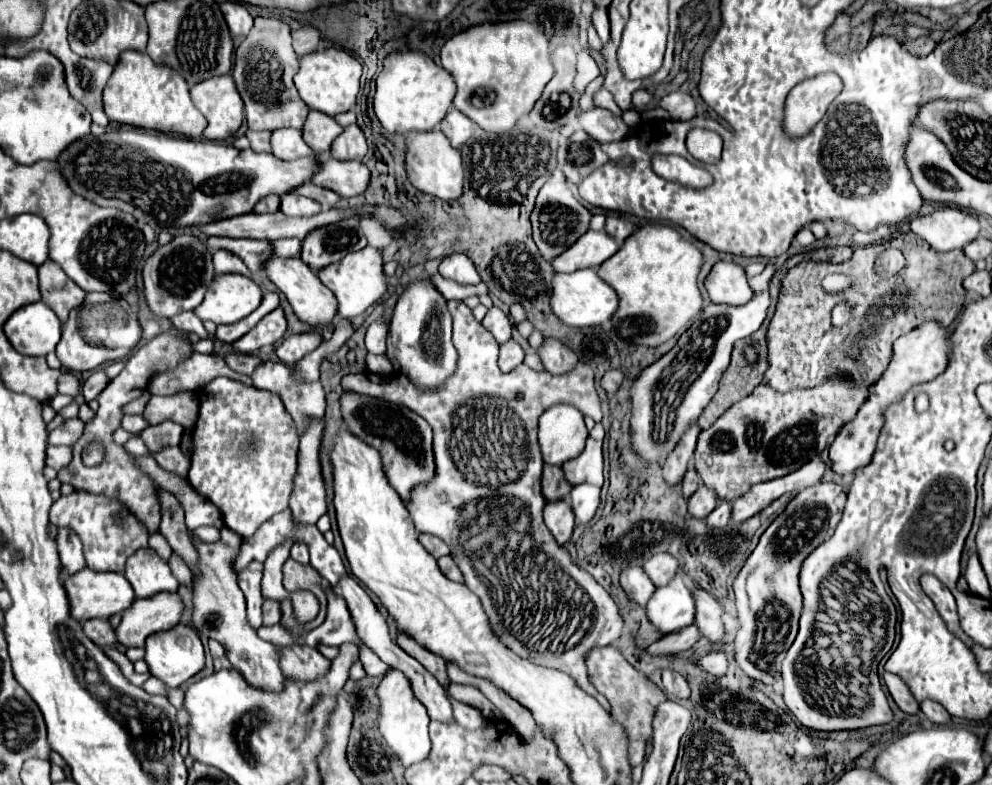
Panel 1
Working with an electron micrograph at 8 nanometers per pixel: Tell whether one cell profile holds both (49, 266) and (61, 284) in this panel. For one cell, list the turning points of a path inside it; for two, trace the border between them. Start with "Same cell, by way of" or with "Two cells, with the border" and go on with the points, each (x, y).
Same cell, by way of (56, 275)

